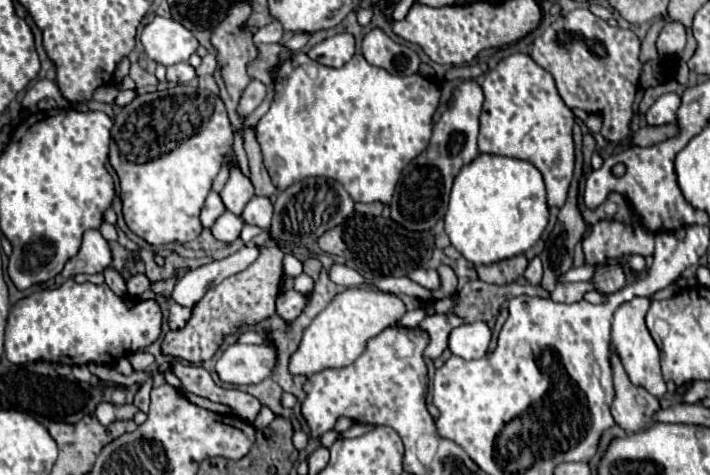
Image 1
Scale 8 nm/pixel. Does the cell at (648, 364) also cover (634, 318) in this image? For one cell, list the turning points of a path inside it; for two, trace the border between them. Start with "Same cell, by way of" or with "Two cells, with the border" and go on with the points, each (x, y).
Same cell, by way of (642, 359)

